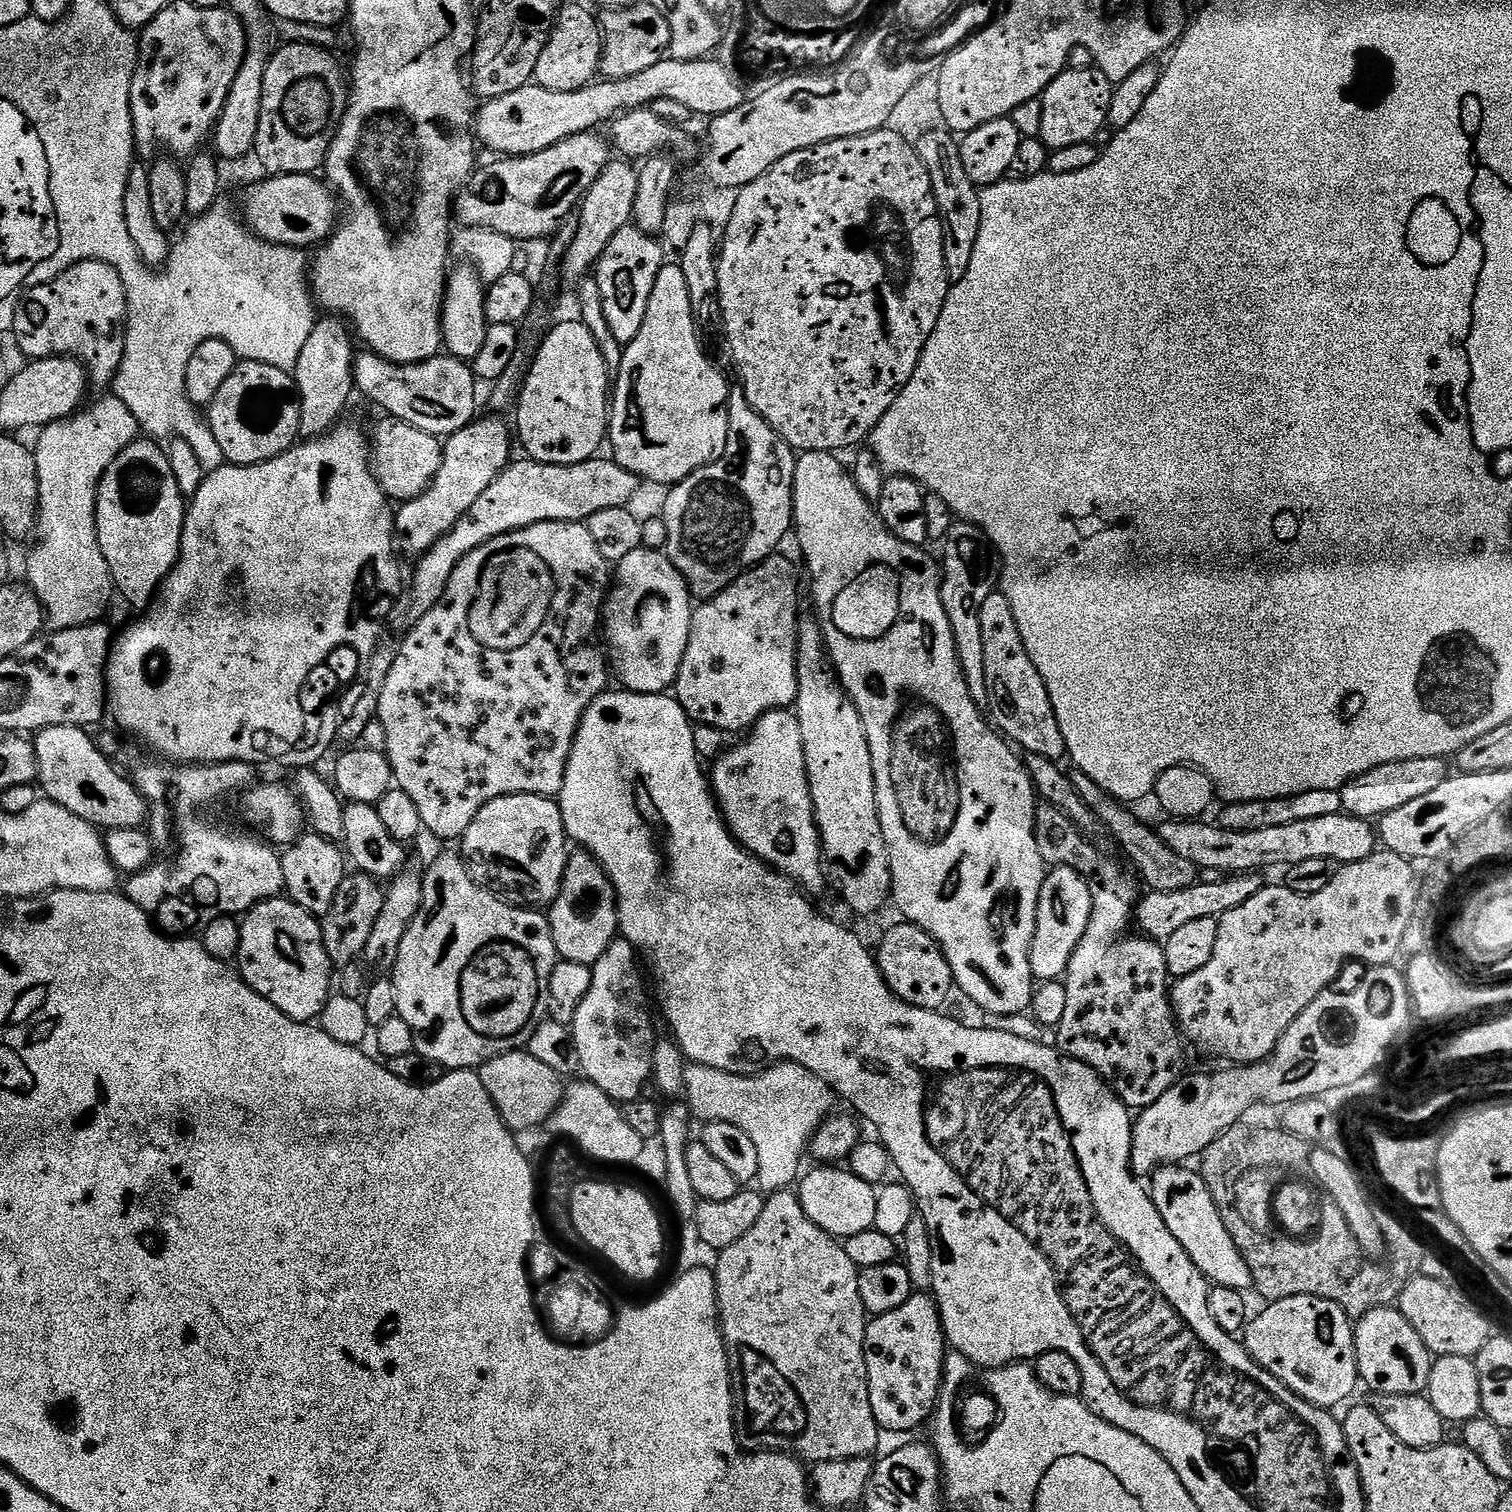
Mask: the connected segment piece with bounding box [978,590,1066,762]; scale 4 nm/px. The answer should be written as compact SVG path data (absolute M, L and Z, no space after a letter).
M999 590L992 592L990 598L982 602L982 615L978 619L982 621L987 711L990 713L991 723L1017 749L1055 762L1063 761L1066 742L1062 738L1062 726L1058 726L1046 682L1042 682L1042 674L1038 674L1034 662L1030 662L1030 654L1026 654L1026 646L1022 646L1022 634L1018 634L1018 622L1014 622L1014 609L1010 607L1006 594Z

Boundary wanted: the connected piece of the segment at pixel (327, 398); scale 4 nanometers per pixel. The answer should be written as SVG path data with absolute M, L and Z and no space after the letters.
M324 316L317 319L292 369L292 377L300 400L300 436L316 439L334 428L341 419L341 412L350 396L354 394L352 367L356 349L349 325L341 317Z

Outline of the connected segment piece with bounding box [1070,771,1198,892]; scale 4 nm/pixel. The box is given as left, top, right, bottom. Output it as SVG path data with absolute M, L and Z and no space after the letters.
M1073 771L1070 777L1074 790L1081 796L1082 802L1097 815L1107 835L1111 839L1116 839L1124 847L1125 854L1128 855L1129 860L1133 864L1131 864L1131 867L1135 869L1139 879L1151 891L1169 892L1170 890L1186 890L1191 884L1197 883L1198 870L1196 867L1190 862L1186 862L1186 858L1178 858L1178 854L1174 854L1174 850L1170 850L1170 846L1166 846L1166 842L1162 842L1159 831L1155 827L1147 828L1132 813L1133 809L1131 807L1115 800L1113 796L1107 796L1094 782L1090 782L1090 778L1086 778L1086 774Z

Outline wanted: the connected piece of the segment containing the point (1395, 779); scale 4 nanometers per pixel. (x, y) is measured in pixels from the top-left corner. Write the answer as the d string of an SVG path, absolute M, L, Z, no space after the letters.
M1431 756L1410 758L1402 762L1390 762L1386 766L1378 766L1356 777L1340 789L1344 812L1349 816L1375 821L1381 816L1390 814L1390 810L1399 810L1425 794L1430 794L1437 786L1442 786L1442 782L1450 775L1448 764L1449 761L1443 756Z

